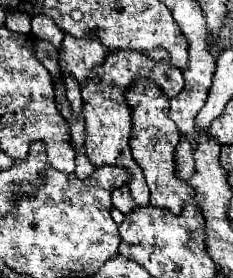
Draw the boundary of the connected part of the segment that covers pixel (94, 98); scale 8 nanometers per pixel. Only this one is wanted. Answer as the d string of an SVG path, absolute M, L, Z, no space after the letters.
M111 50L103 60L105 64L91 70L87 80L81 84L83 98L83 120L85 120L85 154L93 166L121 166L131 174L129 190L137 206L149 202L149 188L145 184L141 168L135 164L129 150L129 132L131 132L131 108L127 108L123 92L135 76L153 78L167 96L177 96L183 88L183 74L179 68L173 68L165 62L155 62L145 52L137 50Z

